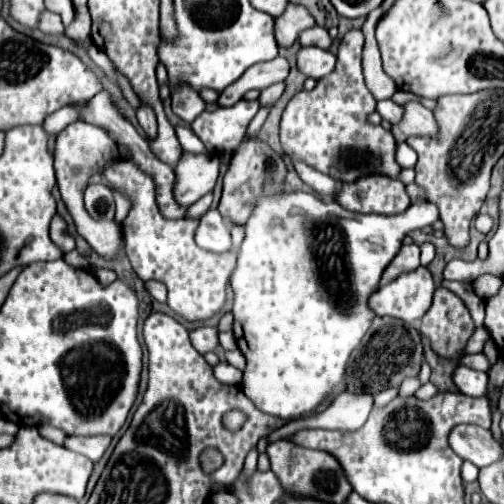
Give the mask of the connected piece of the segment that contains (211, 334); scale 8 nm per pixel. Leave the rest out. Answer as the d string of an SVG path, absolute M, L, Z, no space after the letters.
M200 327L196 331L190 331L190 341L202 355L206 355L218 347L218 329L216 327Z

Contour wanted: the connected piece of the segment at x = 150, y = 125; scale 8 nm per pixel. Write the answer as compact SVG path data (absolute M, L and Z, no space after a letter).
M140 103L136 113L138 113L138 123L142 125L142 129L148 133L150 139L154 139L156 137L156 115L154 115L154 109L148 103Z

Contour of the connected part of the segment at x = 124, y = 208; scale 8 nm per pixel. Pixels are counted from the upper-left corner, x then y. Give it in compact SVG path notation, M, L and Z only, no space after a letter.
M114 189L114 197L116 197L116 221L122 223L126 219L126 215L128 215L128 209L132 207L132 203L130 203L130 197L122 195L116 189Z

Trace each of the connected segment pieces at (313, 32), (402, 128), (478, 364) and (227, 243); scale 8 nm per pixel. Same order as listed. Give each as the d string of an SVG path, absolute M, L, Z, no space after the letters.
M312 27L310 31L304 31L298 39L302 45L316 45L320 49L330 49L332 45L332 37L328 35L328 31L324 27Z
M412 101L404 105L406 115L402 119L402 123L392 127L392 133L396 137L396 141L404 141L406 137L412 135L424 135L424 137L436 137L438 135L438 123L434 119L434 113L430 109L426 109L424 105Z
M476 353L476 355L464 355L460 359L460 363L464 367L472 367L472 369L478 369L478 371L488 371L490 369L490 363L488 359L484 357L484 353Z
M210 209L200 217L200 225L196 229L196 243L212 253L228 253L232 251L230 225L220 215L218 209Z

